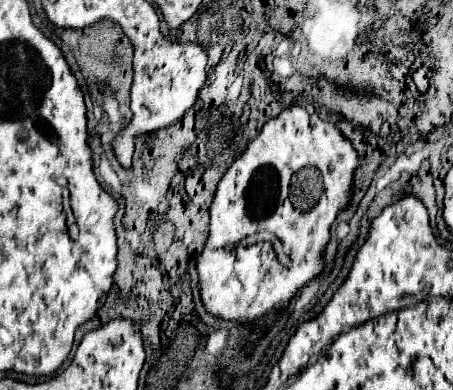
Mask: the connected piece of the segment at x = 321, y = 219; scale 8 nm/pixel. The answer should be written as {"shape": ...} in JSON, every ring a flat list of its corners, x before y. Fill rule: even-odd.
{"shape":[[290,106,268,120,260,134,246,146,242,156,222,176,210,206,210,238,198,256,202,302,208,312,242,324,254,324,264,314,286,308,288,300,316,274,322,272,322,250,330,238,330,226,352,196,358,154,352,144,330,122],[290,198,300,198,300,208],[276,244,282,244,286,262,280,262]]}

